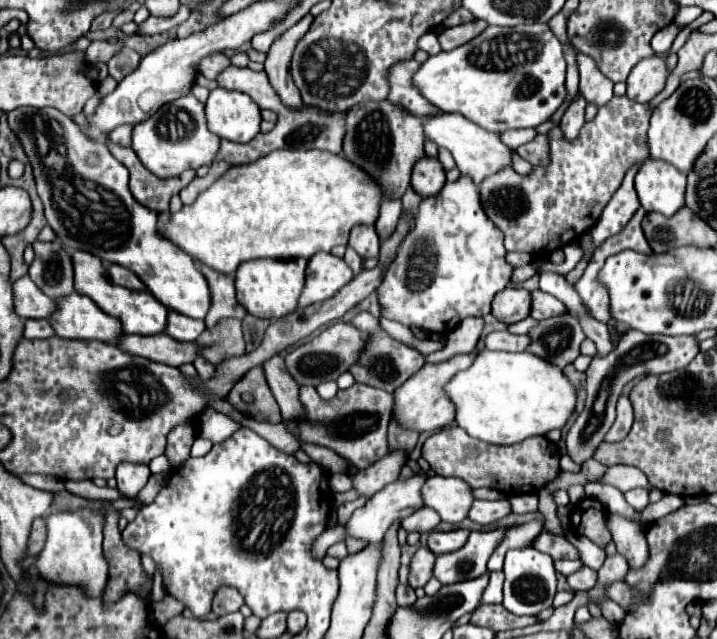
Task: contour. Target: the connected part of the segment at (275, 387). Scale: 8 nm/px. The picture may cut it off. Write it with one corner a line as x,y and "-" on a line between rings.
272,356
268,362
262,364
262,368
282,416
296,416
296,396
300,386
288,376
282,356

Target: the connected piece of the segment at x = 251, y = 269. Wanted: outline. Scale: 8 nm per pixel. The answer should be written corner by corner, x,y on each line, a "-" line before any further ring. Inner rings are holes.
248,260
236,270
236,296
248,314
278,320
296,310
308,260

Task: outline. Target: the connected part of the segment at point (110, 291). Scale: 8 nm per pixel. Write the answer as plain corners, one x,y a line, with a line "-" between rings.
76,252
72,254
72,262
74,262
74,288
92,298
100,310
104,310
106,314
118,318
122,322
122,330
124,334
142,334
142,336
156,336
162,334
166,330
166,322
168,322
168,308
164,304
160,304
150,292
146,290
128,290
122,286
116,286
108,280
106,272
104,272
104,264
100,258
88,254
88,252

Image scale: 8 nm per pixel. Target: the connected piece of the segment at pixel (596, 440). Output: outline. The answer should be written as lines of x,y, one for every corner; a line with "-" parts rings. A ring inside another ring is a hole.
630,330
620,338
616,348
608,356
604,356
604,360
596,360
594,356
592,364
586,370
586,406
578,414
574,424
570,426
568,436
564,440
568,456
578,466
582,466
588,458
594,456
594,450
600,446
606,432
614,424
616,400
624,384
628,384
630,380
642,374
662,374
662,372
680,370
686,364
690,364
696,354
698,354
698,342
692,336
662,336
662,334
646,336
642,332
-
584,434
590,434
590,436
584,440

